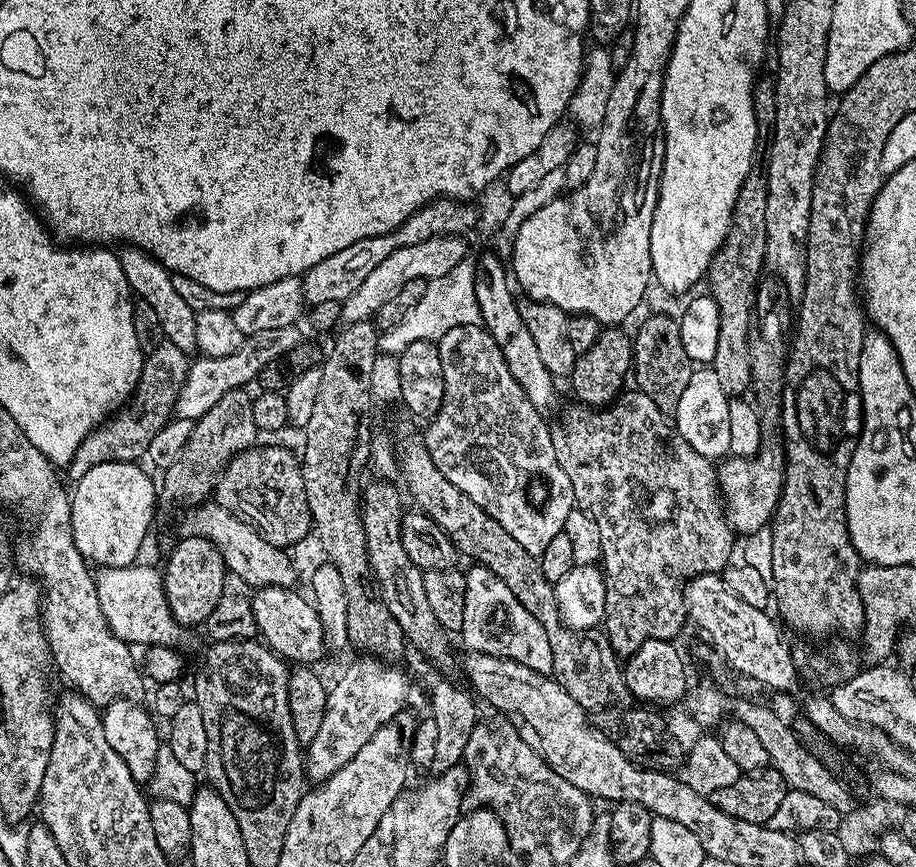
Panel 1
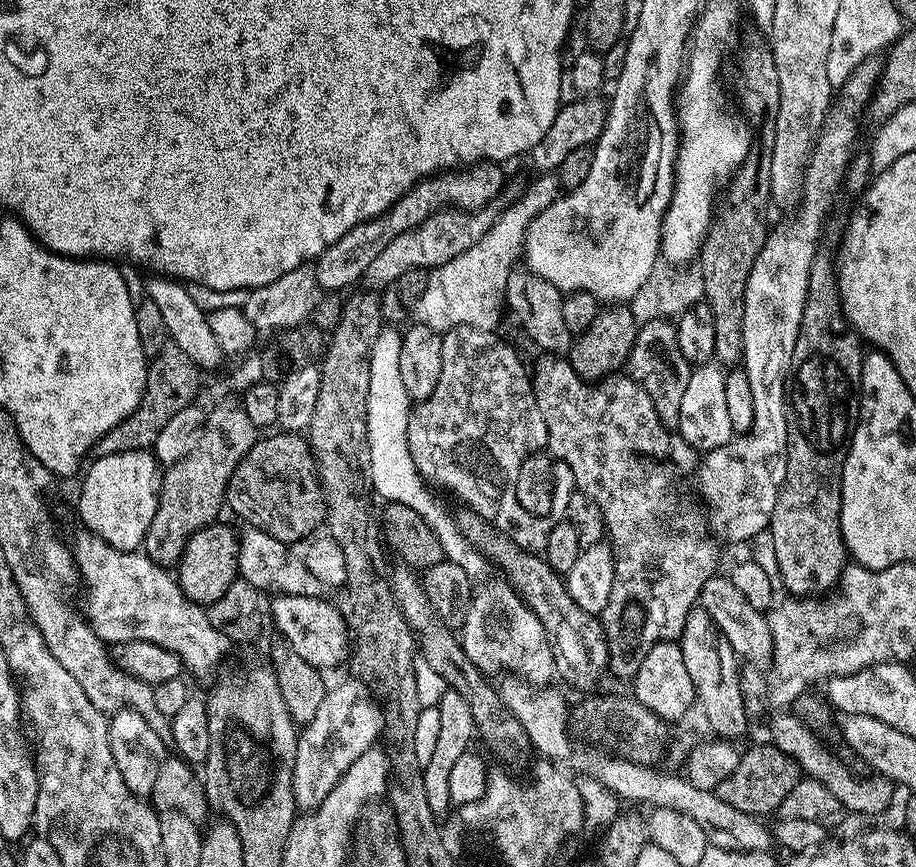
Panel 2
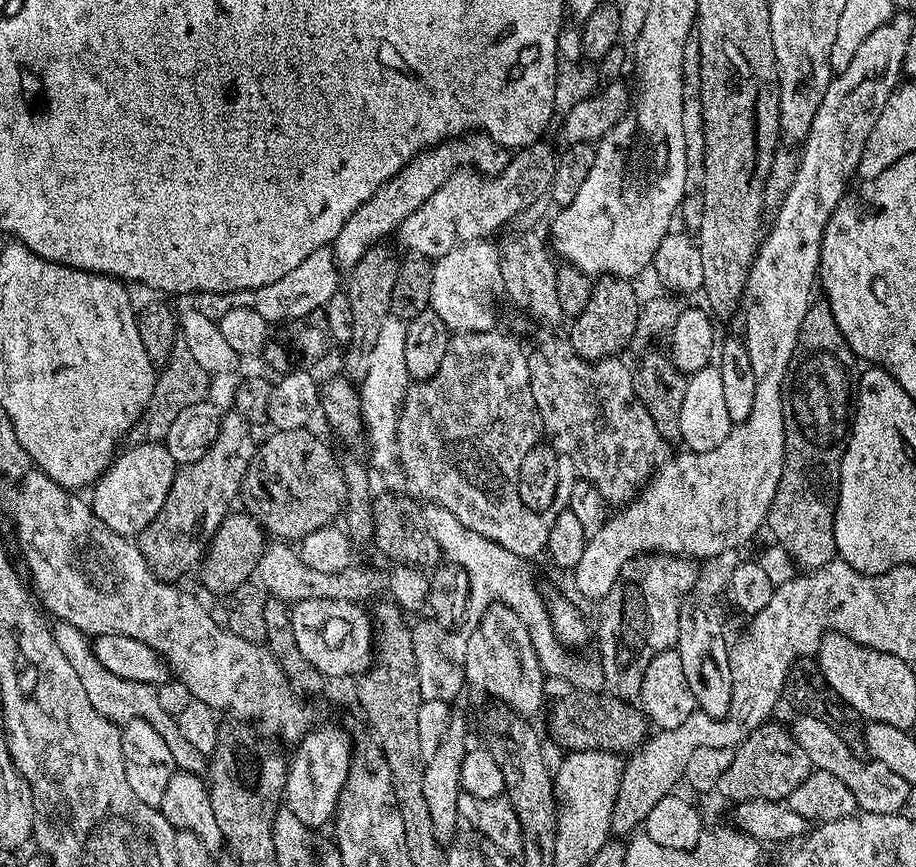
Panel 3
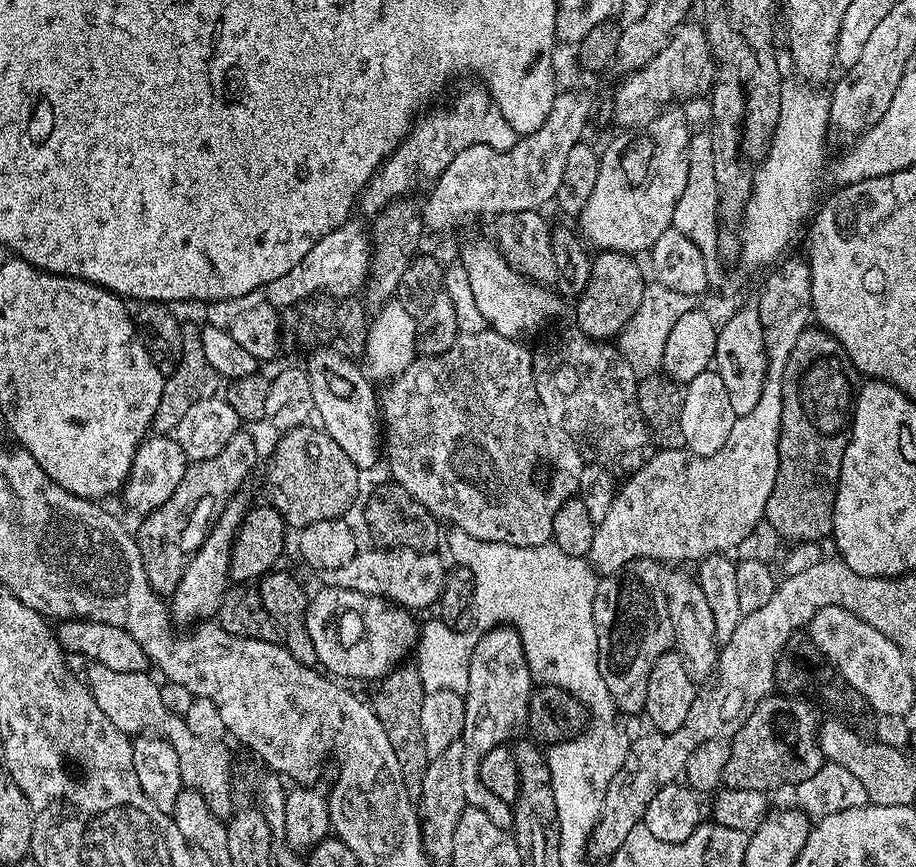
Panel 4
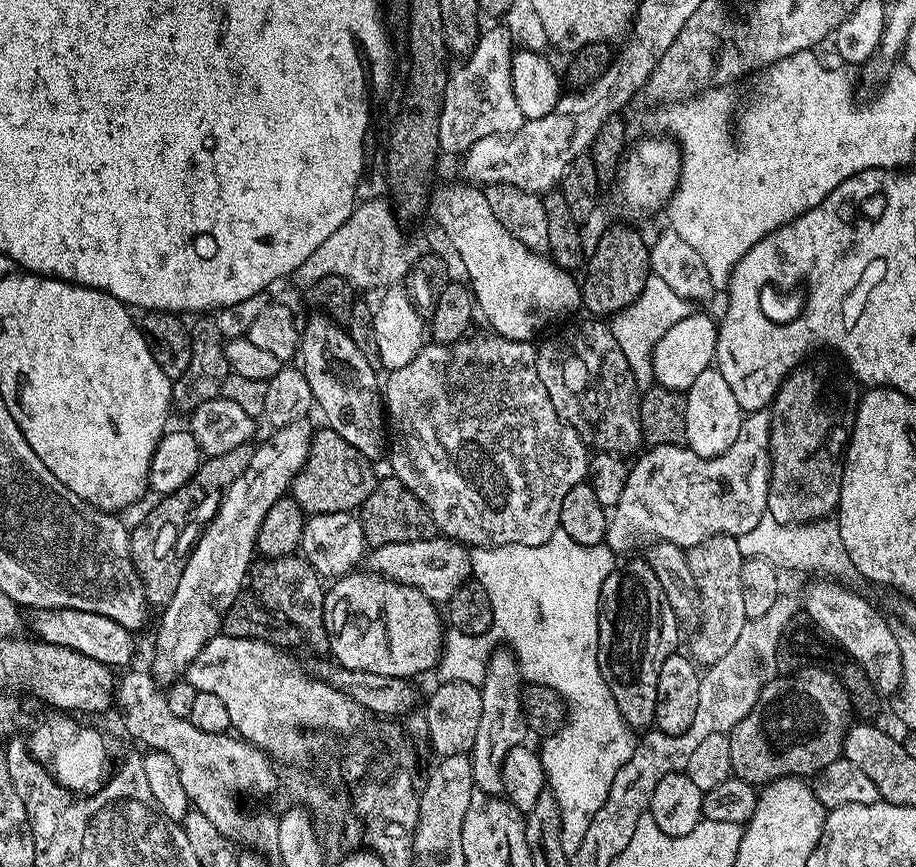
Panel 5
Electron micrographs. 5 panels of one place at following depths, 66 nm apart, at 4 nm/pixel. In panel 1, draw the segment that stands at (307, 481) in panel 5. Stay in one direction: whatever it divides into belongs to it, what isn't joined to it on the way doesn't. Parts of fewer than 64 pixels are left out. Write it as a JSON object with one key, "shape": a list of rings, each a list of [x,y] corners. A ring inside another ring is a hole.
{"shape":[[[253,446],[233,456],[216,477],[214,500],[256,528],[274,547],[291,549],[291,544],[306,539],[313,531],[301,461],[282,446]]]}

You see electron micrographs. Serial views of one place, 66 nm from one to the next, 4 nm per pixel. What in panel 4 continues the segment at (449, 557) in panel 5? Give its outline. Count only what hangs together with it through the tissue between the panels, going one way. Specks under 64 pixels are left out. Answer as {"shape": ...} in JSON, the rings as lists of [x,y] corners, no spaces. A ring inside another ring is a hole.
{"shape":[[[373,547],[374,550],[361,549],[350,560],[340,567],[329,568],[325,571],[323,583],[330,588],[340,588],[358,591],[366,595],[381,596],[393,603],[409,610],[432,607],[439,601],[440,594],[447,580],[448,566],[437,555],[437,551],[418,552],[409,548],[382,548]]]}

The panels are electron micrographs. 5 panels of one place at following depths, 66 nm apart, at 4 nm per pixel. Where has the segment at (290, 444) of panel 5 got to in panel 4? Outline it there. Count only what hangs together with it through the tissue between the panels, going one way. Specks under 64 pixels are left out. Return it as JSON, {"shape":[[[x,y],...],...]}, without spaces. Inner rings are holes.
{"shape":[[[232,498],[227,501],[228,505],[223,505],[222,511],[215,517],[214,523],[209,531],[208,537],[202,542],[202,546],[197,552],[193,552],[186,570],[182,574],[182,582],[178,582],[175,592],[170,597],[170,611],[173,621],[177,625],[188,624],[187,626],[196,626],[201,622],[208,622],[213,619],[212,616],[220,608],[220,603],[224,600],[224,591],[230,585],[230,573],[232,571],[232,543],[236,540],[236,532],[240,528],[240,523],[244,521],[246,507],[240,501],[240,498]]]}

